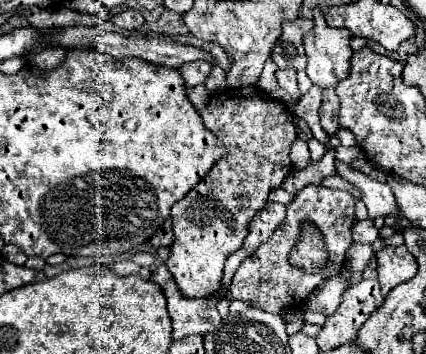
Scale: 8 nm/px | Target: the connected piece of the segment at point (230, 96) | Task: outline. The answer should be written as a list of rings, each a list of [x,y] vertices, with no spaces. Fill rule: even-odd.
[[[257,86],[233,88],[221,94],[213,94],[209,104],[199,112],[205,128],[209,128],[227,148],[227,154],[205,174],[205,180],[197,184],[183,200],[179,200],[171,208],[173,232],[175,240],[171,244],[171,256],[167,260],[167,268],[173,274],[179,290],[187,298],[207,298],[219,288],[219,280],[223,276],[223,264],[227,256],[241,248],[247,236],[249,220],[267,204],[267,194],[273,188],[279,188],[281,182],[289,176],[293,164],[289,160],[289,150],[293,140],[297,138],[297,130],[293,124],[291,110],[259,90]]]

